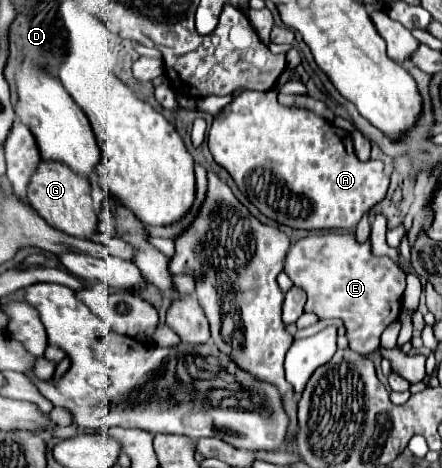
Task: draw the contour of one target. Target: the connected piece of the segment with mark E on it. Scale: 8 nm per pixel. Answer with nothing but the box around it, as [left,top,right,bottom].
[285,231,405,354]

